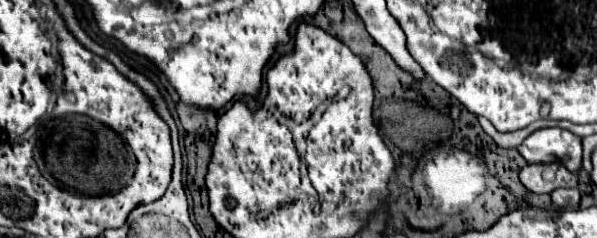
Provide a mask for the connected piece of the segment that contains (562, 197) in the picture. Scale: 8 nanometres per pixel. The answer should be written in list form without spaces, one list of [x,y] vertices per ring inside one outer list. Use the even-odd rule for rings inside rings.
[[[557,188],[551,192],[553,204],[559,208],[577,208],[581,194],[577,188]]]

